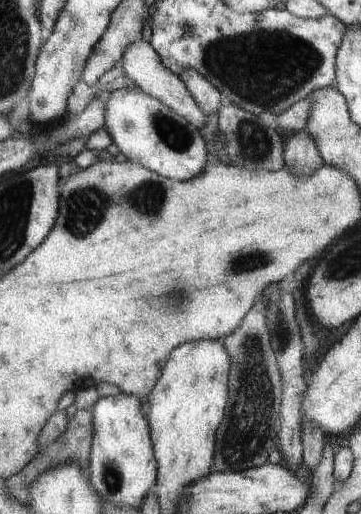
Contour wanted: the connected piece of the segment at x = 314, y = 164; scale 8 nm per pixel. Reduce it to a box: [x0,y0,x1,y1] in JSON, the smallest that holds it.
[284,129,322,175]

